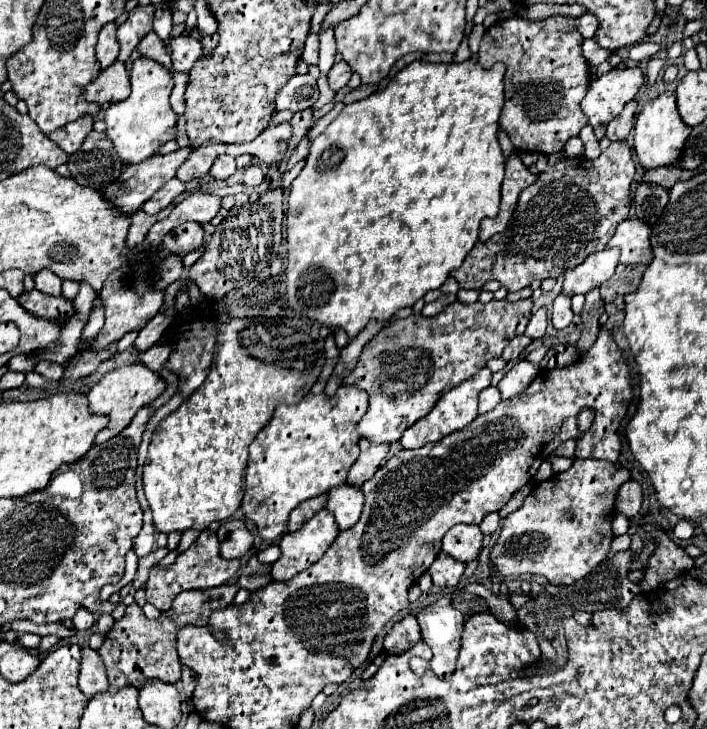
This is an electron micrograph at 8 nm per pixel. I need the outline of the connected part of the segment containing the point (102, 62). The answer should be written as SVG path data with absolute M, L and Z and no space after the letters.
M106 23L100 33L98 33L98 43L96 43L96 59L100 69L106 69L112 65L118 57L118 41L116 41L116 25Z

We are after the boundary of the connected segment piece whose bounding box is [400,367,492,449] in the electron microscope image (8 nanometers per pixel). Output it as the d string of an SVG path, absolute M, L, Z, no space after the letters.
M484 367L484 369L480 369L472 379L464 381L460 387L456 387L456 389L444 393L444 395L436 401L434 409L432 409L426 417L418 419L416 425L408 427L408 431L402 433L402 439L400 439L402 447L404 447L404 449L418 449L418 447L422 447L422 445L426 445L426 443L436 443L436 441L440 441L442 437L446 437L446 435L450 435L450 433L454 433L454 431L464 429L464 427L478 415L478 393L480 393L484 387L488 387L490 381L492 381L492 371L490 371L488 367Z

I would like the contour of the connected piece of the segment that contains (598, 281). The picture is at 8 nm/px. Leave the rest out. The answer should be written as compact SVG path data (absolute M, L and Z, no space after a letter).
M604 249L604 251L588 255L584 263L564 273L562 293L566 297L574 297L578 293L586 295L588 291L600 287L604 281L608 281L614 275L618 257L620 257L620 251L616 249Z

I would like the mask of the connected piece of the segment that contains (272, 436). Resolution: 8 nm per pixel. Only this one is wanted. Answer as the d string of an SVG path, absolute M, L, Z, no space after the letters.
M340 385L336 395L310 395L304 397L296 405L278 405L272 419L260 429L260 435L250 443L250 457L248 457L248 469L246 469L246 493L242 499L242 511L244 517L252 519L258 527L258 533L262 539L274 541L280 535L286 533L288 515L298 503L318 497L326 493L332 487L338 487L346 483L346 475L350 465L358 459L358 435L354 431L354 425L364 415L368 407L368 395L354 387L354 385Z

